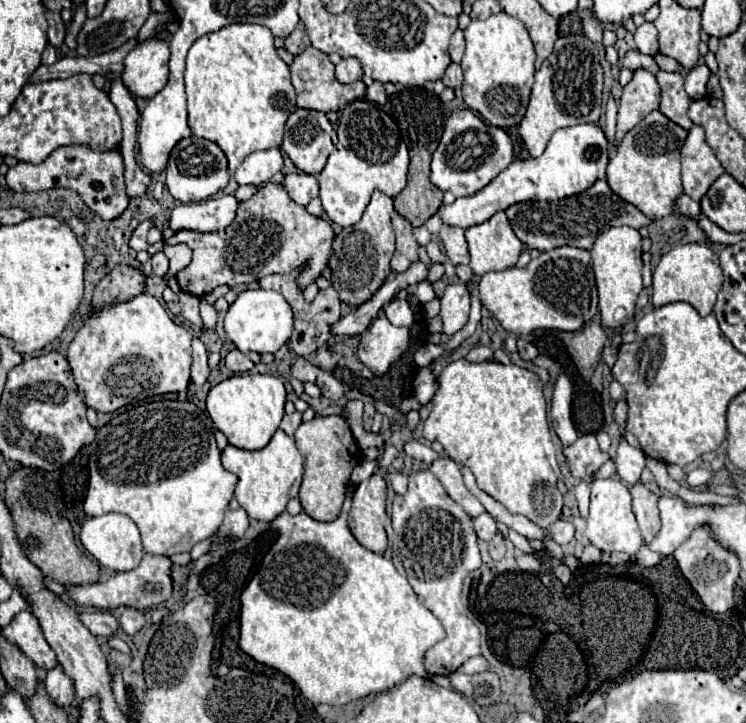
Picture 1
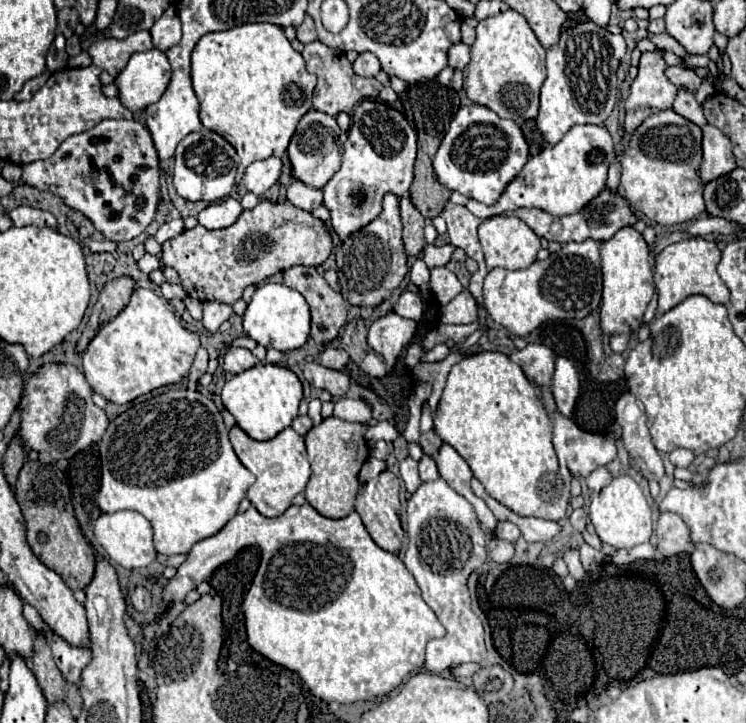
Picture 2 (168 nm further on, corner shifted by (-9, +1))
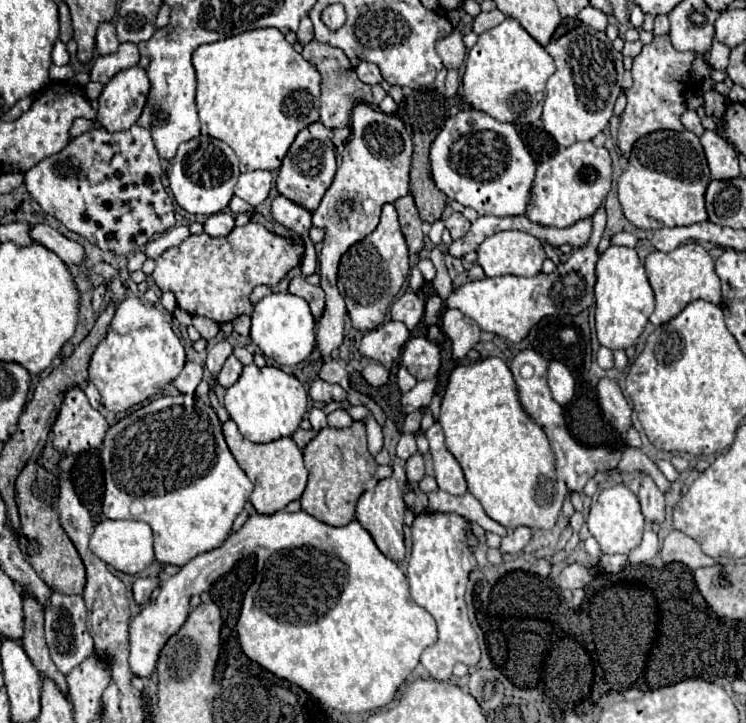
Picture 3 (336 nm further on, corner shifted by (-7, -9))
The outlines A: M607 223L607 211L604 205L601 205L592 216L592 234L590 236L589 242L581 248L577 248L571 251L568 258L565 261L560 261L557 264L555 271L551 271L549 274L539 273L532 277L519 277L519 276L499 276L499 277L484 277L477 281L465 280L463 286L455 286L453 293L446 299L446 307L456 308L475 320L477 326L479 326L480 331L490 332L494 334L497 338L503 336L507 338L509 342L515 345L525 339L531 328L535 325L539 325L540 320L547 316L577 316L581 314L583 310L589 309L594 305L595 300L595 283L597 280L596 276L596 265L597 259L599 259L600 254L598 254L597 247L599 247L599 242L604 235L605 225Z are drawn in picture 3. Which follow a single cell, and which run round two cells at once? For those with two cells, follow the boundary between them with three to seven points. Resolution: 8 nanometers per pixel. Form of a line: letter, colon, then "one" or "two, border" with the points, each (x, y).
A: one

